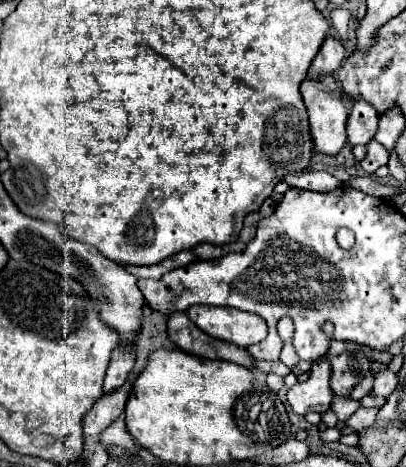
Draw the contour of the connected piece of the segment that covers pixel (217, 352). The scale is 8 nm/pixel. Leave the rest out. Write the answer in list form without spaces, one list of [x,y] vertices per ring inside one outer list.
[[[185,313],[173,315],[171,319],[167,319],[167,335],[177,347],[181,347],[183,351],[191,355],[201,355],[209,359],[225,359],[225,361],[251,369],[253,357],[249,355],[247,349],[235,347],[221,339],[211,339],[207,333],[199,331],[199,327],[195,327],[195,323],[191,323],[191,319],[187,319]]]

